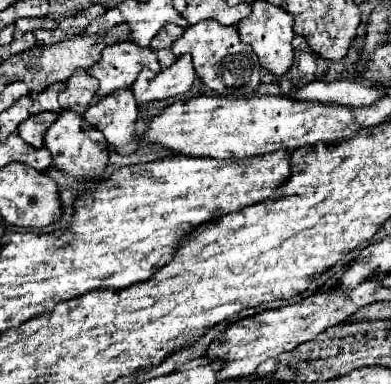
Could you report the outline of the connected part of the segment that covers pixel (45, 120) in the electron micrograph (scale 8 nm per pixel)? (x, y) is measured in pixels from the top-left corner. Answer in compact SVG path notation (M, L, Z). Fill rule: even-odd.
M43 111L43 113L37 113L37 115L31 115L29 119L25 119L17 133L23 137L25 143L33 145L33 147L43 147L43 135L47 131L47 127L55 121L57 113L53 111Z

